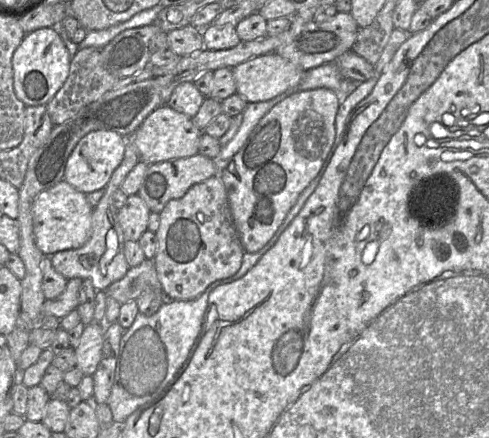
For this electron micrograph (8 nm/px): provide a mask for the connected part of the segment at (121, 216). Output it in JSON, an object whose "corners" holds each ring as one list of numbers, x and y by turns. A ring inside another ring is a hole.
{"corners":[[138,195,128,196,125,204,118,211,118,221,125,240,138,241,148,230,150,209]]}

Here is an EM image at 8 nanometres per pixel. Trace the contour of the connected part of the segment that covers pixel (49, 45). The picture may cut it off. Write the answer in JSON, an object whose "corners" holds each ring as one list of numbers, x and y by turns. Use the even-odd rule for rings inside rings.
{"corners":[[45,27,26,33,12,57,13,86,26,106,46,105,65,83,72,56,57,27]]}

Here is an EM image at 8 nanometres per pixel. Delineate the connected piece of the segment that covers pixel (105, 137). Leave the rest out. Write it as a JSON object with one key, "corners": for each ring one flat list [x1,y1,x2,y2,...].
{"corners":[[107,130,91,131,82,137,70,154,64,172,64,180,75,189,88,194,105,189,114,171,121,164,126,138]]}

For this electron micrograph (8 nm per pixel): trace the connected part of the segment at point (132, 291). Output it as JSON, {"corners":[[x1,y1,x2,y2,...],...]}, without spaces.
{"corners":[[145,259,138,266,130,267,123,278,115,281,105,289,107,296,124,304,136,300,144,291,159,289,154,259]]}

